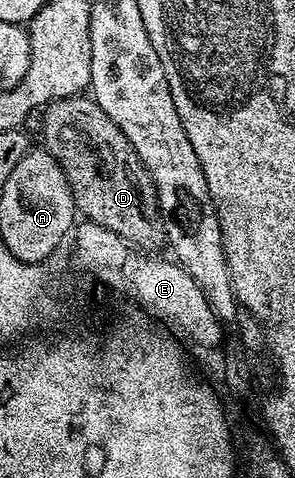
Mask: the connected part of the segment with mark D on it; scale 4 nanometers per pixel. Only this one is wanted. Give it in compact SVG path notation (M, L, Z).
M93 96L60 98L46 105L42 114L44 147L58 158L72 187L75 210L85 220L108 227L108 231L120 235L120 239L139 251L158 251L161 245L165 246L167 222L158 206L152 175L124 132L97 105Z

